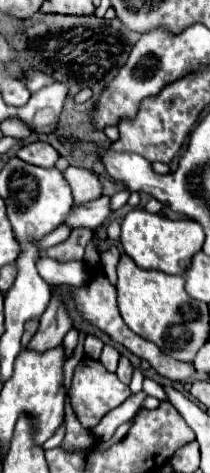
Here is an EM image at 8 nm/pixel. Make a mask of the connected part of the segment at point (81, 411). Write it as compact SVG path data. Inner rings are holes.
M82 358L80 364L74 370L72 386L70 386L70 404L76 412L76 418L80 424L90 430L94 428L110 410L120 406L130 396L130 388L118 380L116 374L108 372L100 362L94 362L90 358Z

